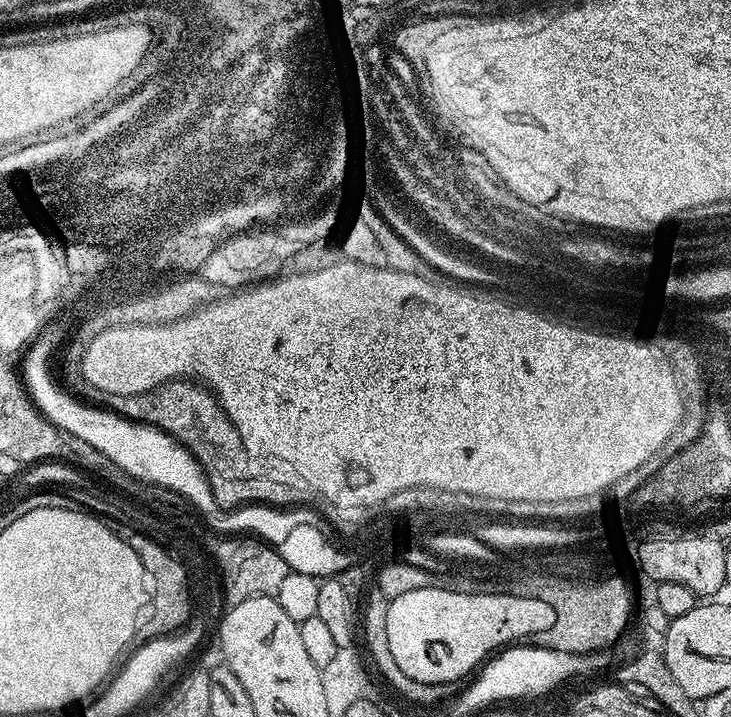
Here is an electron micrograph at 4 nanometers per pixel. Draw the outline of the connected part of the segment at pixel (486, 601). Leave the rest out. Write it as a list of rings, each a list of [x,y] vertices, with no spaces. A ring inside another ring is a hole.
[[[438,586],[423,588],[422,590],[410,590],[410,594],[402,594],[398,598],[388,600],[386,606],[388,609],[384,612],[384,636],[388,639],[386,650],[390,654],[394,654],[394,662],[398,662],[398,670],[402,670],[402,674],[406,674],[410,678],[414,678],[423,684],[450,684],[455,685],[456,680],[460,680],[463,676],[471,677],[491,657],[500,651],[501,648],[507,648],[517,642],[523,642],[528,632],[536,632],[536,629],[549,624],[552,615],[549,608],[540,605],[534,600],[526,599],[510,599],[499,594],[493,596],[461,596],[457,590],[442,593]]]

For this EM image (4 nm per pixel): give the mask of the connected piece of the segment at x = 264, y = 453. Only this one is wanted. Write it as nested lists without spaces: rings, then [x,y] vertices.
[[[173,378],[165,384],[158,385],[157,388],[150,389],[149,392],[139,392],[138,394],[101,392],[98,399],[101,400],[99,403],[105,409],[119,413],[127,420],[140,421],[143,424],[160,428],[166,435],[177,440],[201,464],[210,490],[213,491],[214,499],[218,506],[224,509],[235,510],[243,505],[251,505],[253,502],[271,506],[307,506],[309,509],[315,509],[321,517],[330,514],[330,518],[348,520],[356,510],[366,506],[365,503],[336,504],[334,500],[329,500],[328,496],[320,491],[320,488],[316,488],[307,477],[304,477],[303,472],[300,472],[300,469],[296,468],[291,461],[282,459],[278,454],[270,454],[270,450],[265,448],[261,452],[251,452],[242,442],[238,430],[232,425],[230,418],[224,413],[215,396],[203,383],[197,382],[195,379]]]

